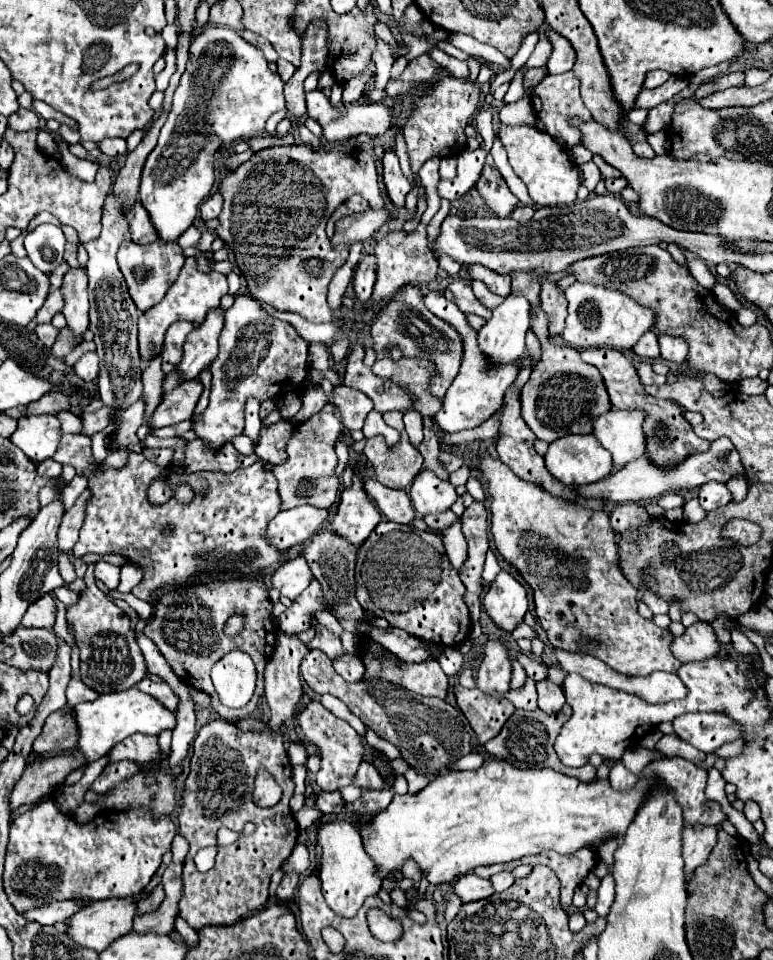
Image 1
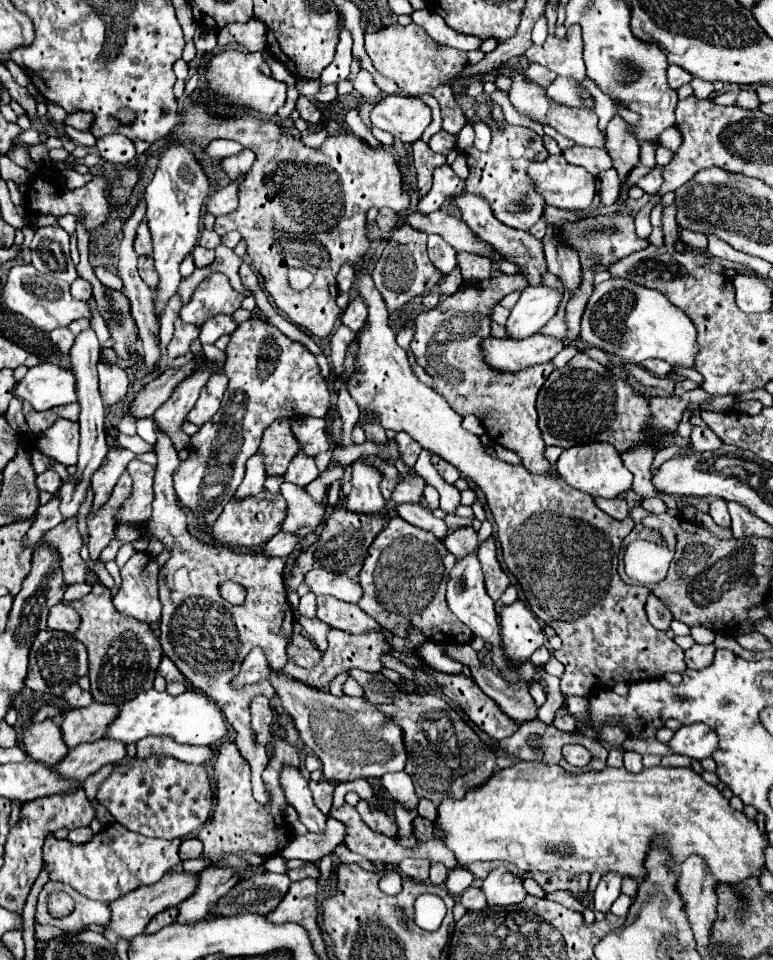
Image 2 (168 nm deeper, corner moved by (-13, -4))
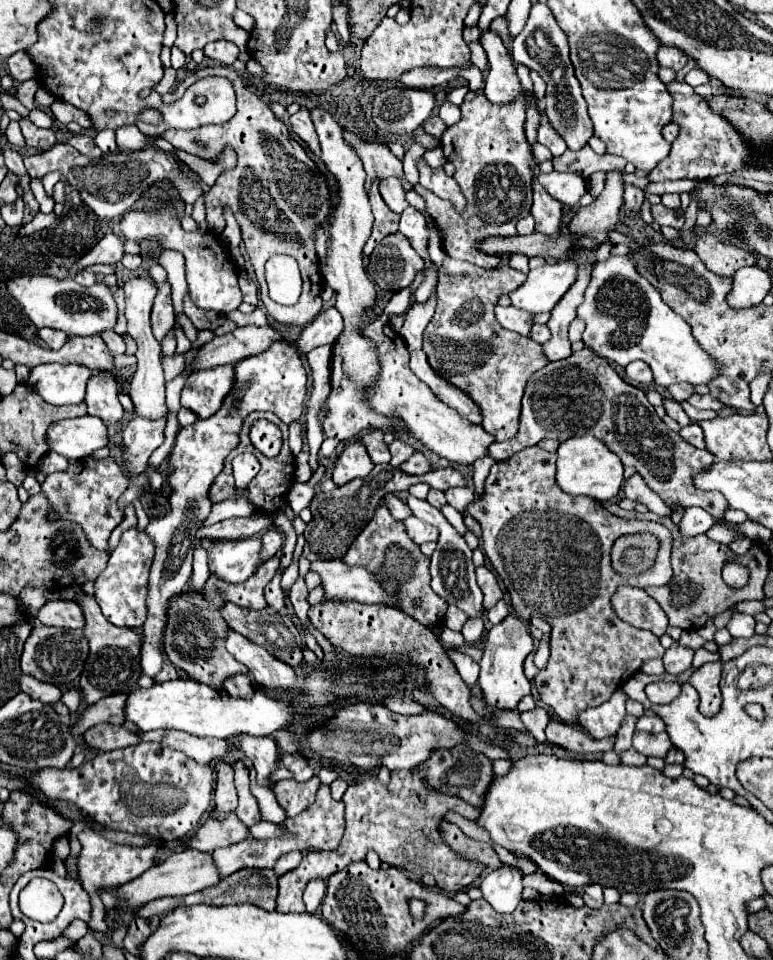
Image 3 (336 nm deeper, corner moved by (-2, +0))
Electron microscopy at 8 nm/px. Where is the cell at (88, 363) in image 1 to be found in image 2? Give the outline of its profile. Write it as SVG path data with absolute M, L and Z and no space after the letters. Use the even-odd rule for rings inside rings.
M98 363L98 377L100 377L100 393L104 399L104 405L112 407L126 397L130 379L124 369L120 369L116 365Z

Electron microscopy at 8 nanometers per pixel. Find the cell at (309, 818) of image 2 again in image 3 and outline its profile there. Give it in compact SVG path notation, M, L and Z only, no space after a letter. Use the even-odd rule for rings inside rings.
M239 735L233 739L233 745L255 765L257 783L261 787L273 789L275 783L269 779L269 773L281 767L281 755L277 755L277 743L271 737Z

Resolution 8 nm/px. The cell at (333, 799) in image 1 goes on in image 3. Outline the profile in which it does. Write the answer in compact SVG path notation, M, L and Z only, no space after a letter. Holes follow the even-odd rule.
M311 777L309 781L295 781L295 779L285 779L275 785L275 797L279 805L285 809L287 817L295 817L301 811L307 809L307 805L313 805L317 789L321 781L319 777Z

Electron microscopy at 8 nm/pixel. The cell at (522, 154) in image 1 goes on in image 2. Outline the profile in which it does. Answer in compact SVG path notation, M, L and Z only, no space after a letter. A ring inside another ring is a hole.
M550 155L542 163L532 163L532 169L528 171L548 205L568 211L582 211L592 205L596 177L582 167L566 163L562 155Z

